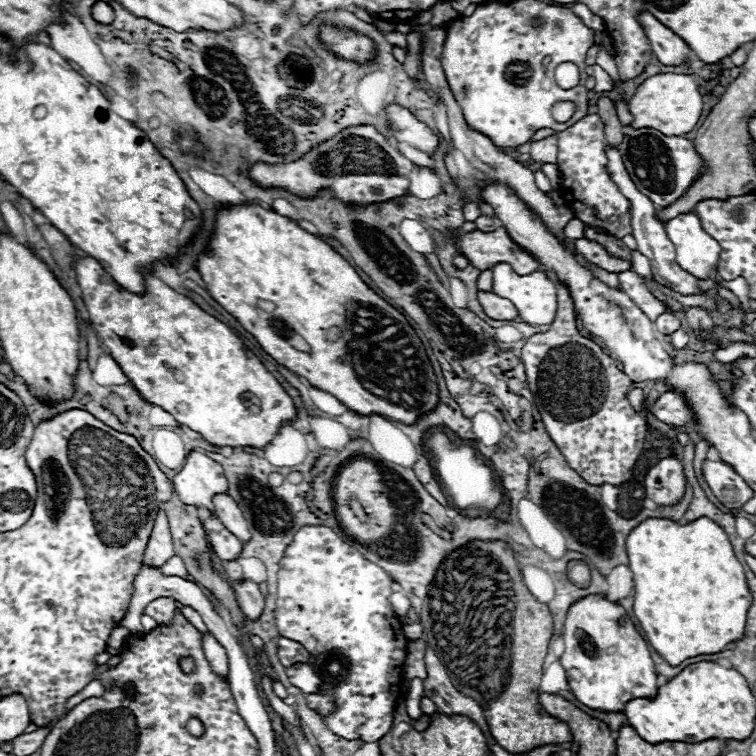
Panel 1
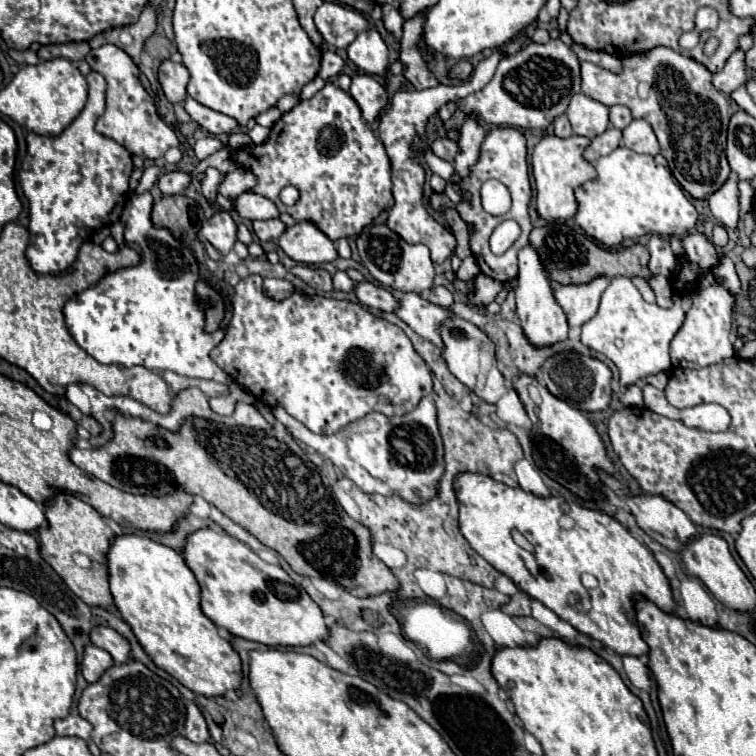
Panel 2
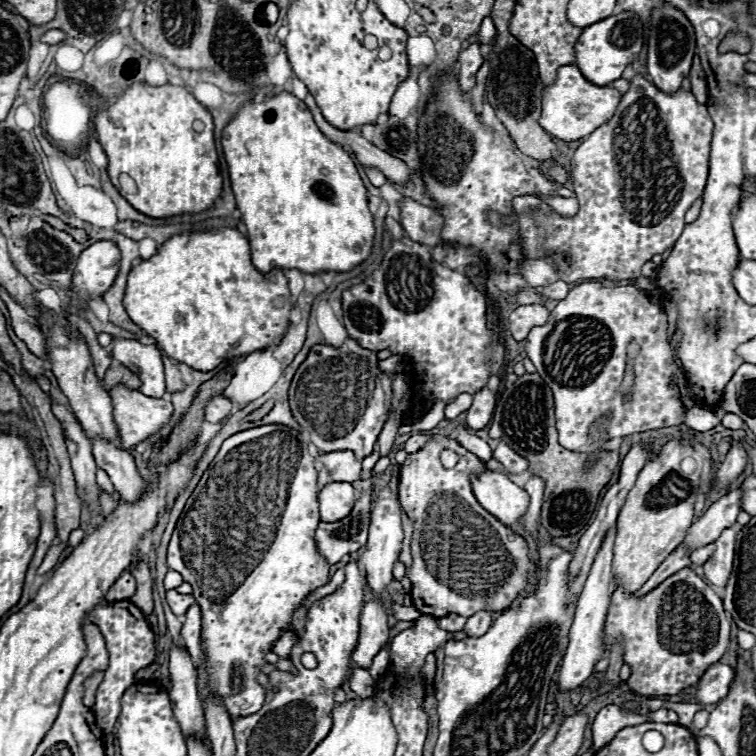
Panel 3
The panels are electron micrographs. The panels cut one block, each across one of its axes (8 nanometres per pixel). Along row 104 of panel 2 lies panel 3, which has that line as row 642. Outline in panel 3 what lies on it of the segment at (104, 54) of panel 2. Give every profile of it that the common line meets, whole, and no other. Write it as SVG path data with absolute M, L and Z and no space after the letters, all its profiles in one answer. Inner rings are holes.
M130 600L102 602L86 614L86 620L100 628L100 632L106 640L108 652L110 652L110 666L104 672L104 680L96 692L96 704L92 708L96 714L98 728L102 728L104 734L110 734L116 724L116 718L120 714L120 698L134 684L134 674L142 668L148 668L156 660L154 632L150 628L150 624L146 622L146 616L142 614L142 610L138 606L134 606Z

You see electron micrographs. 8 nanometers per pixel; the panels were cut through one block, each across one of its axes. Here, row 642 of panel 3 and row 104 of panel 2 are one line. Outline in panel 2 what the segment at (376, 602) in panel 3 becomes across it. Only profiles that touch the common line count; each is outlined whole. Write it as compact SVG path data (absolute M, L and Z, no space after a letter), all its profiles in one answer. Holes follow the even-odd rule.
M370 74L352 76L350 96L360 106L366 122L374 122L388 104L388 94L386 94L384 86L376 78L372 78Z

